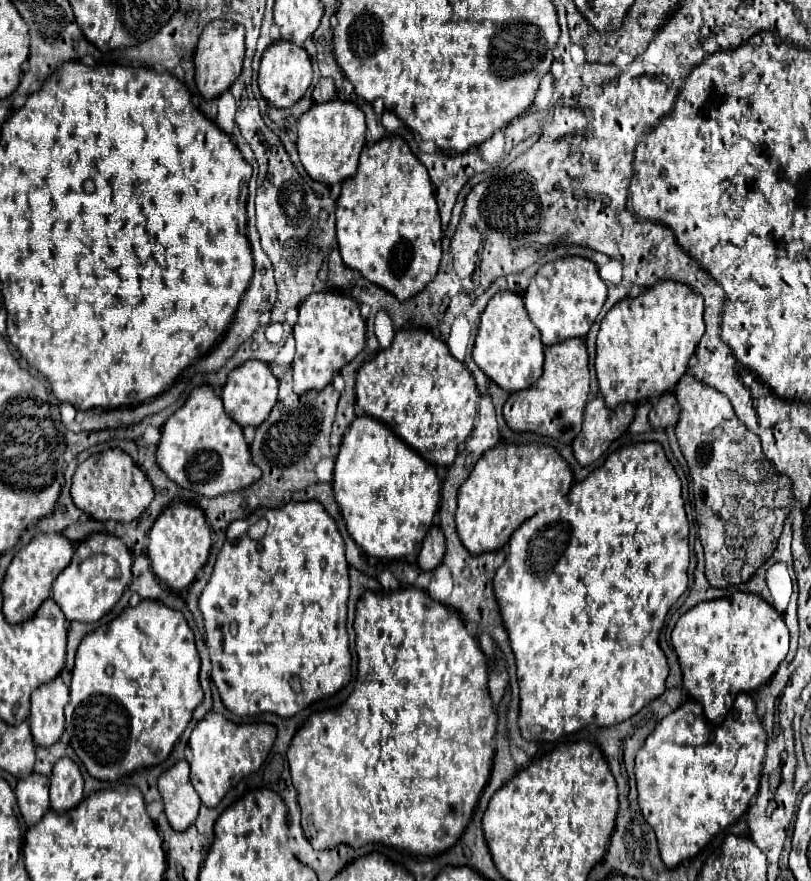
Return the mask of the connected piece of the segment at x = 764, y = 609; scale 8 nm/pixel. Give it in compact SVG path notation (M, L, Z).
M746 594L740 602L736 602L734 598L718 598L700 602L678 618L672 630L672 646L678 654L678 662L684 674L684 688L696 702L702 704L704 716L708 720L714 720L714 726L720 726L722 718L726 718L730 706L734 704L734 698L740 692L752 692L766 684L776 672L778 664L786 658L788 628L782 620L782 614L756 594Z

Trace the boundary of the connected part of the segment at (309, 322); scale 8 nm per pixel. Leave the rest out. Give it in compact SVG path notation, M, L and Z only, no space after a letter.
M318 292L310 294L302 302L298 322L294 324L296 356L292 362L294 390L298 394L308 390L322 390L332 382L332 376L346 366L366 346L366 324L360 316L360 306L354 298L340 292Z

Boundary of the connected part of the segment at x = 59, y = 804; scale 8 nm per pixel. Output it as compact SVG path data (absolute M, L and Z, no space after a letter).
M60 758L52 770L50 802L52 810L66 812L78 806L84 798L84 778L80 768L70 758Z

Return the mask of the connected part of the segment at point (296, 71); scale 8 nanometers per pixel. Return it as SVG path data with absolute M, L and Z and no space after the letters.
M278 40L272 42L260 60L260 70L258 70L258 86L262 96L276 108L288 108L292 106L298 98L302 98L302 94L308 90L312 82L312 64L310 64L310 56L304 48L296 46L294 42L288 40Z

